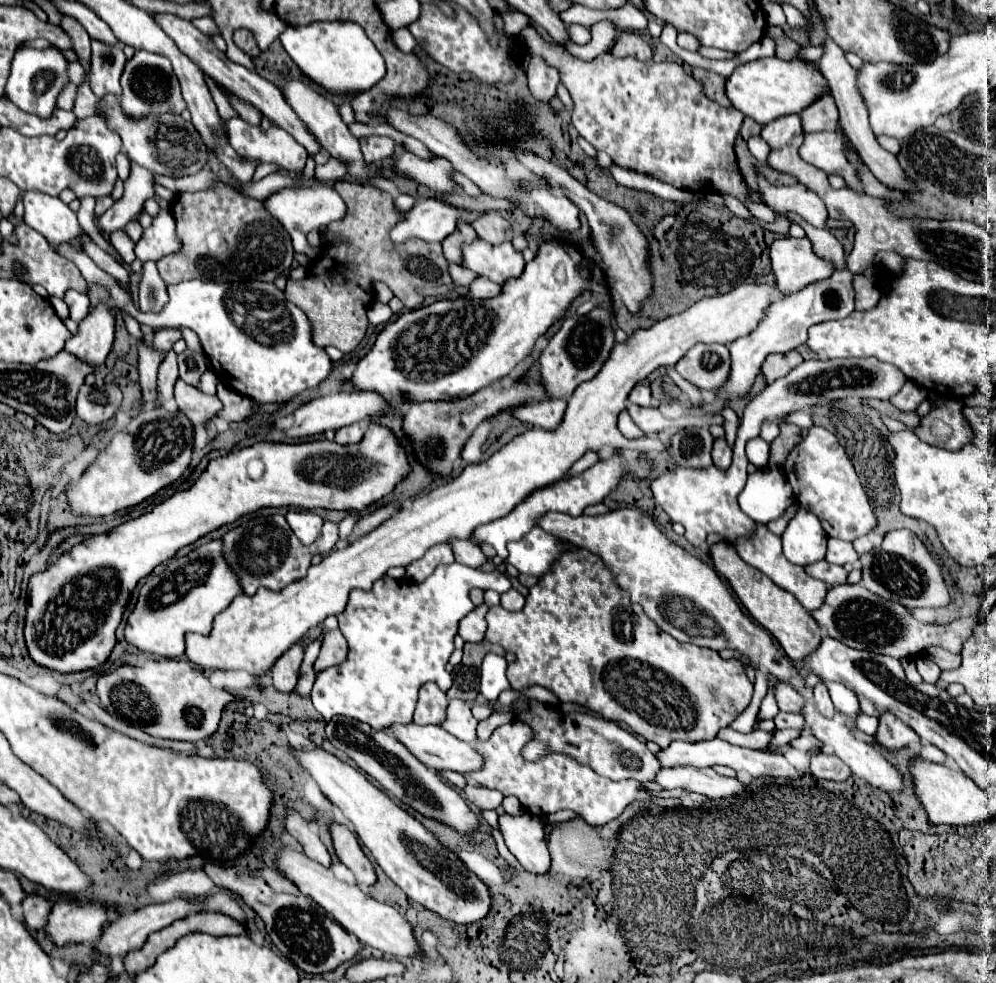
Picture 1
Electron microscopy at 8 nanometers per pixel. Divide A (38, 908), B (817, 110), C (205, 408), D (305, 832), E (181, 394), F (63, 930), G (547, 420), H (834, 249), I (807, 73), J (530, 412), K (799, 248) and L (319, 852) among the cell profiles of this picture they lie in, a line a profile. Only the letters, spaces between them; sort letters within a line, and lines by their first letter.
A
B
C E
D L
F
G J
H
I
K

